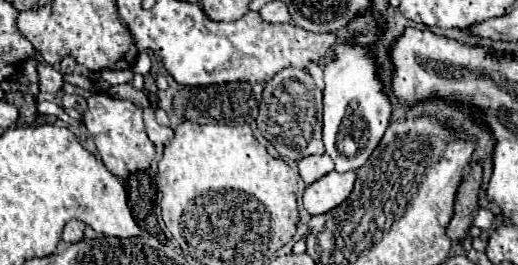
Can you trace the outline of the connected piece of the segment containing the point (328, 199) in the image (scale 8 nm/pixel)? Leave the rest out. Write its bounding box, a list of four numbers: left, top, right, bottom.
[303,172,355,216]

